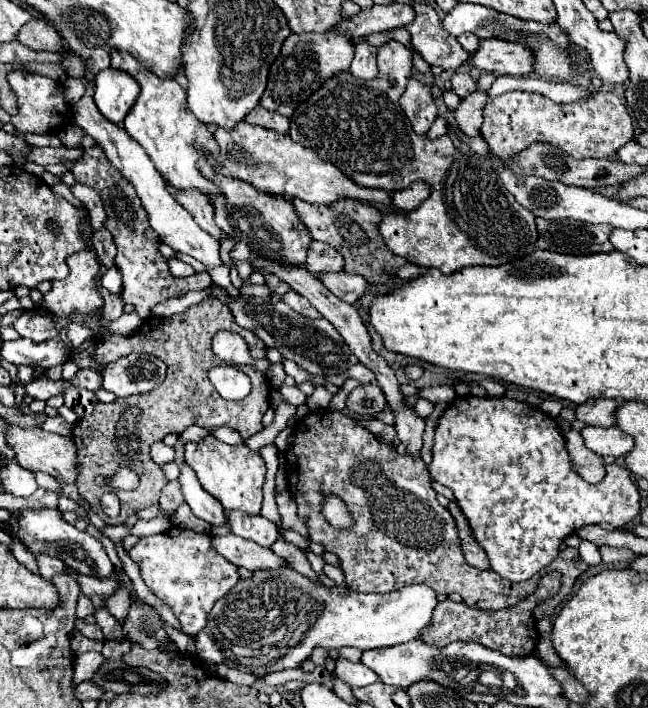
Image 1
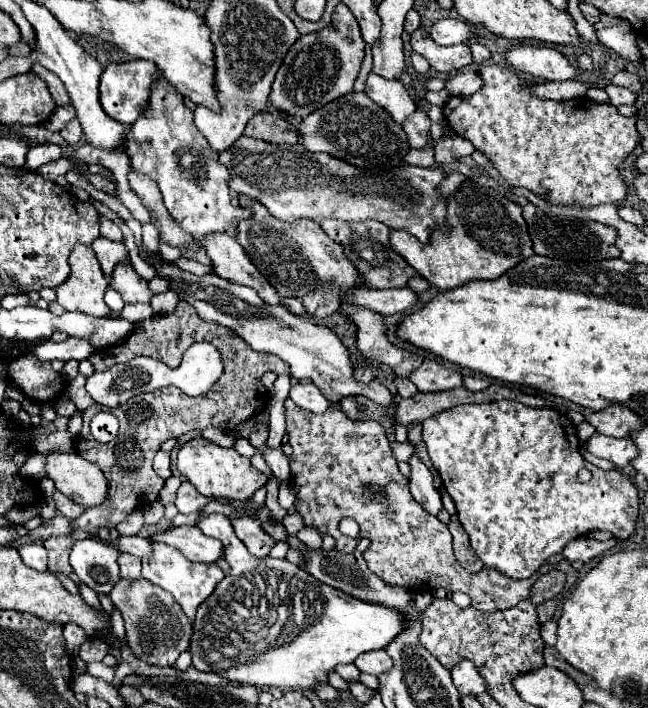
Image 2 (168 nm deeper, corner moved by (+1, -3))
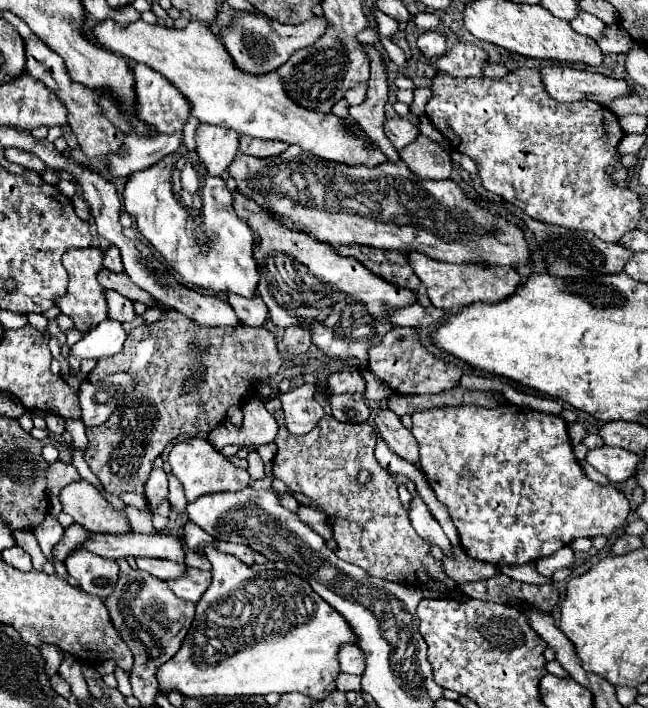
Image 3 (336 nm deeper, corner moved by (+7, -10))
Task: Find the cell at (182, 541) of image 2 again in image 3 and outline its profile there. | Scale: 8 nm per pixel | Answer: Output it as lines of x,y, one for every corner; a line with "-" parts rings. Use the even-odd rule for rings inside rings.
170,532
156,536
146,534
92,534
80,548
90,550
102,558
166,558
174,562
184,562
182,540

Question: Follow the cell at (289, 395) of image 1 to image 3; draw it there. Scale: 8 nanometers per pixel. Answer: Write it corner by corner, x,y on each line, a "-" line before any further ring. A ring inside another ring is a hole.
304,384
278,396
284,408
284,424
292,436
308,434
324,416
324,408
314,400
314,386

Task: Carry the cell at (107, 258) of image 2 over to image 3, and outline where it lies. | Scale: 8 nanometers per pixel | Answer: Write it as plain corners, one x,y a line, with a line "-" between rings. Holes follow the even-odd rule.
102,268
100,274
98,274
98,282
100,282
106,290
114,290
114,292
126,296
126,298
132,300
132,302
142,302
142,304
146,304
148,308
156,304
156,300
154,300
148,292
140,290
134,282
130,282
128,274
112,274
110,270
104,270
104,268

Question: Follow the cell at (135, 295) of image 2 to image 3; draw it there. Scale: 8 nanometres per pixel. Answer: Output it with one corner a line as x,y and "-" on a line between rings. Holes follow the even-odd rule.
112,290
106,292
106,302
108,302
108,318
118,320
118,322
132,322
136,318
134,314
134,304
128,302
122,294
116,294

